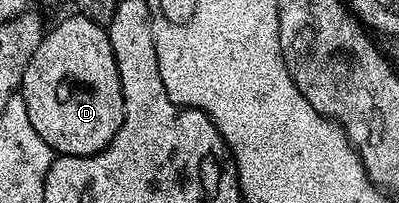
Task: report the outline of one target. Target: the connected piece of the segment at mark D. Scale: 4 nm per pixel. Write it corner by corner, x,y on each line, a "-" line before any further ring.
82,16
67,18
44,33
21,87
37,136
56,155
84,158
101,152
123,123
123,93
111,41
104,27

